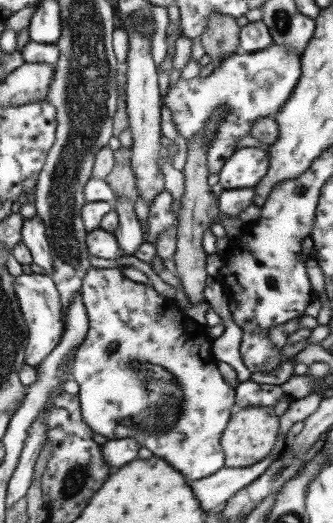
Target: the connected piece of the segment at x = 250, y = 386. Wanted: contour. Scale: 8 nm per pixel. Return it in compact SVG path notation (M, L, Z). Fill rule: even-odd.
M249 381L238 384L235 388L235 403L241 408L255 406L276 406L282 396L291 398L285 394L281 385L259 384Z

